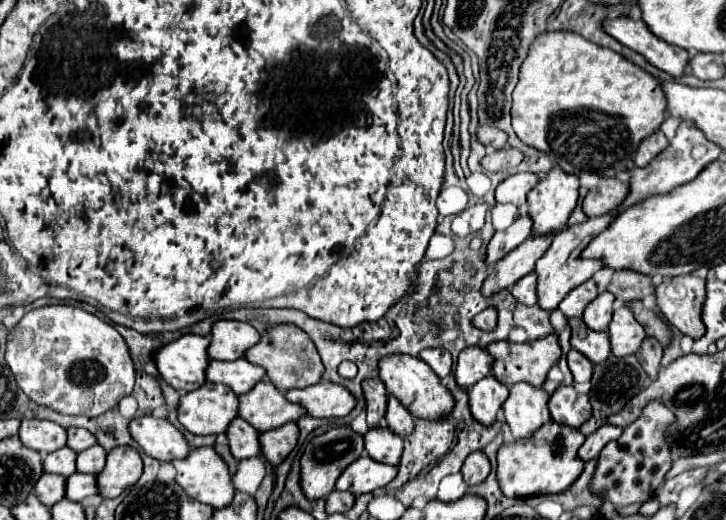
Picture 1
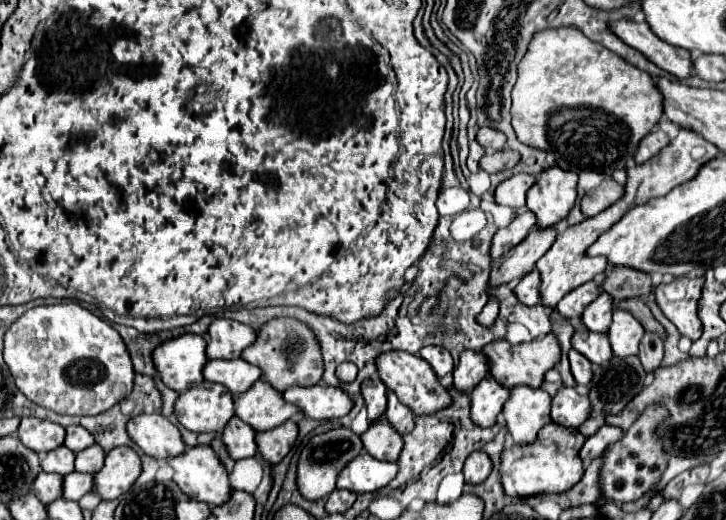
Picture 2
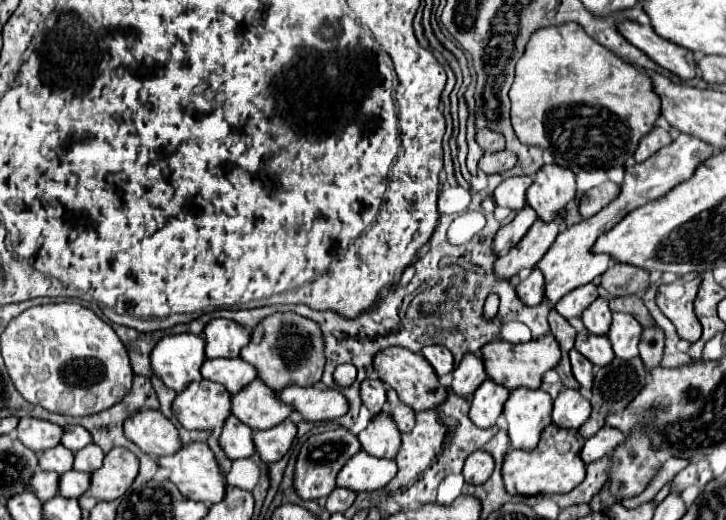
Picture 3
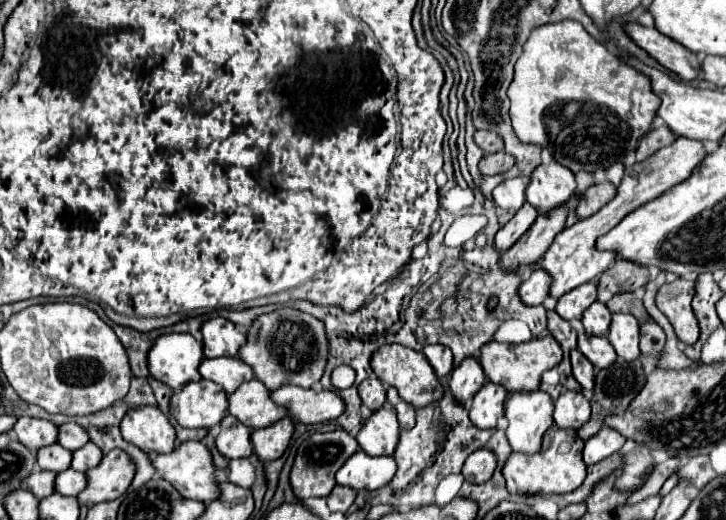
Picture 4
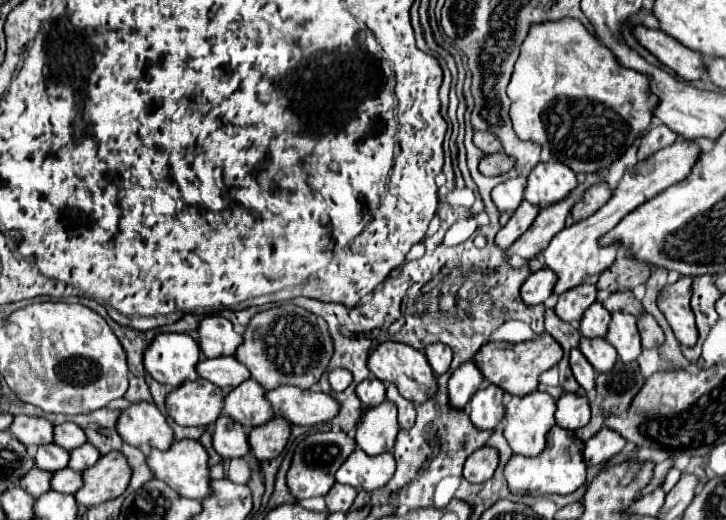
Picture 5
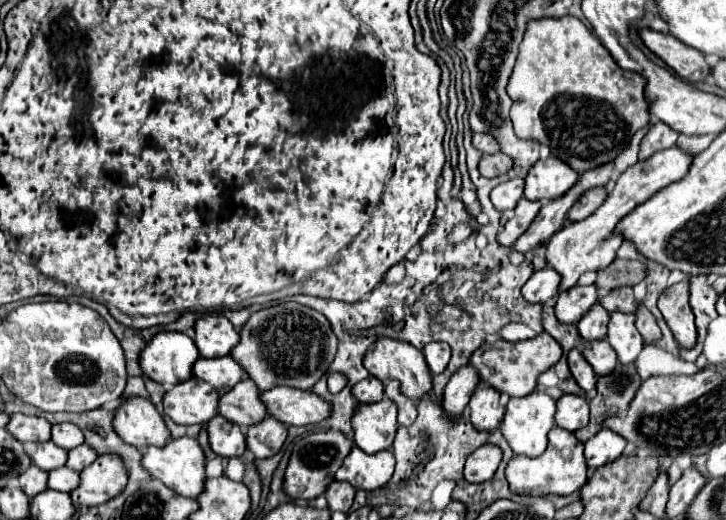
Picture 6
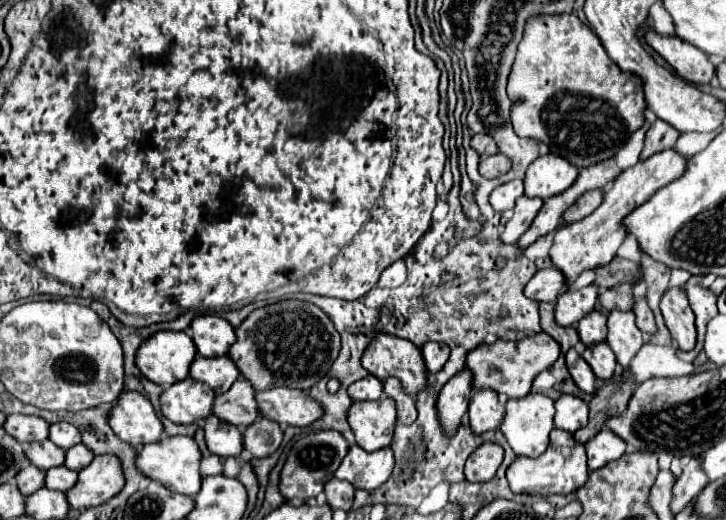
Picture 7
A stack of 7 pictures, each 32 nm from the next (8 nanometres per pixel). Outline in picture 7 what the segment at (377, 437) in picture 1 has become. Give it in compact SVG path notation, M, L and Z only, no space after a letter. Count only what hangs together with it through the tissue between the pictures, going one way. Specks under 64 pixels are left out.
M392 398L374 402L354 402L350 408L350 428L356 444L366 452L390 446L396 426L396 406Z

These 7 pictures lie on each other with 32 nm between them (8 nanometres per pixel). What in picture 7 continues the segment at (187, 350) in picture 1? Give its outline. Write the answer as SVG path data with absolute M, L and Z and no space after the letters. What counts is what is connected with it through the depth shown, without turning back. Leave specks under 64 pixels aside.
M156 332L140 346L136 364L148 380L170 386L188 378L190 362L196 354L196 346L186 332Z

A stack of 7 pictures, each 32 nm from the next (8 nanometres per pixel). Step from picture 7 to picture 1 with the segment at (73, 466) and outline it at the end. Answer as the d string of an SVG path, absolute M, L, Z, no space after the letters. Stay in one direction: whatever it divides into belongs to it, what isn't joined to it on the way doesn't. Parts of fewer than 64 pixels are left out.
M92 446L90 450L84 450L78 454L76 466L78 472L86 472L86 474L100 474L104 470L106 464L106 452L102 446Z

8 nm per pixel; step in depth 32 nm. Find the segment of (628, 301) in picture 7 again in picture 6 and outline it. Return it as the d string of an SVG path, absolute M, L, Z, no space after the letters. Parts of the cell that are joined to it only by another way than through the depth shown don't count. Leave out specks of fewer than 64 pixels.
M630 286L612 290L606 298L600 300L600 304L602 304L608 312L620 310L620 312L632 312L632 314L634 314L634 312L638 310L638 306L640 306L640 302L636 302L636 298L634 298Z

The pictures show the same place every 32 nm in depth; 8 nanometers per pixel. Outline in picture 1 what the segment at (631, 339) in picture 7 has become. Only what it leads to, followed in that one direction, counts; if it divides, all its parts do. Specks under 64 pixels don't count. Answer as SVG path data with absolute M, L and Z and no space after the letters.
M618 306L614 310L608 334L610 334L610 344L612 344L614 356L636 354L638 346L642 344L642 338L646 338L644 328L636 322L636 318L628 306Z

